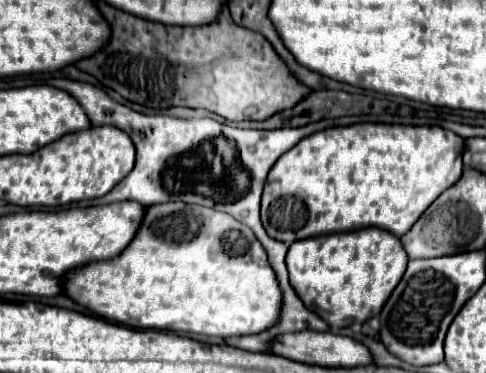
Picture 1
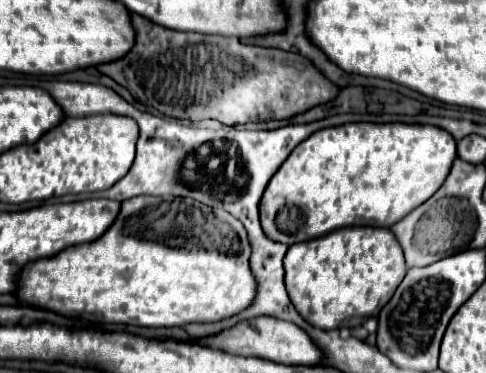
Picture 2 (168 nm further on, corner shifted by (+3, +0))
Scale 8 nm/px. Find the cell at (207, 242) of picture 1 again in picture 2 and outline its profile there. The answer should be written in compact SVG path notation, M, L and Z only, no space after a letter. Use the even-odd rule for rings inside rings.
M133 197L121 203L121 215L115 219L113 227L109 231L91 243L69 247L55 257L49 259L39 259L21 271L19 275L19 289L17 289L18 300L24 304L35 306L42 309L51 309L67 317L75 317L81 321L89 321L93 325L137 325L137 327L183 327L187 323L215 323L229 319L233 315L239 315L245 311L255 295L257 295L257 279L253 279L251 267L249 267L249 257L251 257L251 245L247 231L241 221L237 221L233 215L229 215L223 209L211 209L205 207L193 199L185 197ZM185 241L197 241L193 247L185 247ZM169 243L169 245L167 245Z

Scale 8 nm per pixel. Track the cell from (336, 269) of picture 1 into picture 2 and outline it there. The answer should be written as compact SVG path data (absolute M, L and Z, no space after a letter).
M347 227L337 229L329 235L291 245L285 259L285 285L291 297L291 303L305 317L313 327L319 329L337 329L343 319L353 315L379 315L381 307L393 297L393 291L401 283L407 273L407 265L403 259L401 245L397 243L395 235L383 227Z

